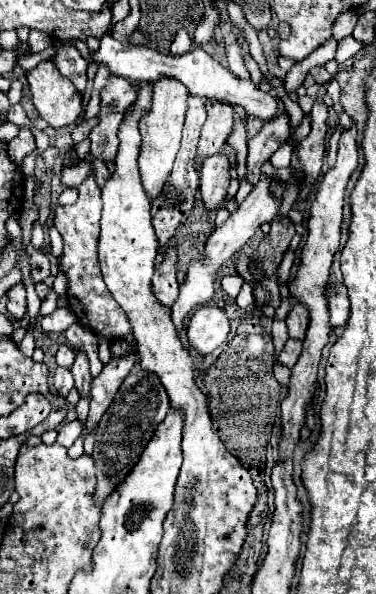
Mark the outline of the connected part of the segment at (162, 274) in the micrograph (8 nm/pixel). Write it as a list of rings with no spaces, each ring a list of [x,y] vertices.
[[[169,246],[165,252],[163,264],[155,270],[153,276],[153,292],[159,302],[165,306],[171,306],[179,296],[179,284],[177,284],[177,246]]]

